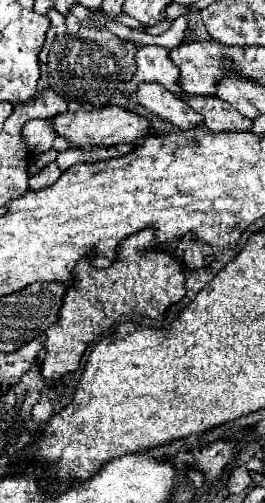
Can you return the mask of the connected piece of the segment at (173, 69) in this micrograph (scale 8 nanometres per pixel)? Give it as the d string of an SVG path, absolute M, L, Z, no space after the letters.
M139 46L135 62L137 62L137 72L125 88L127 96L133 96L137 86L145 84L145 82L163 84L175 96L185 94L179 86L179 68L171 62L169 50L165 50L161 46Z

